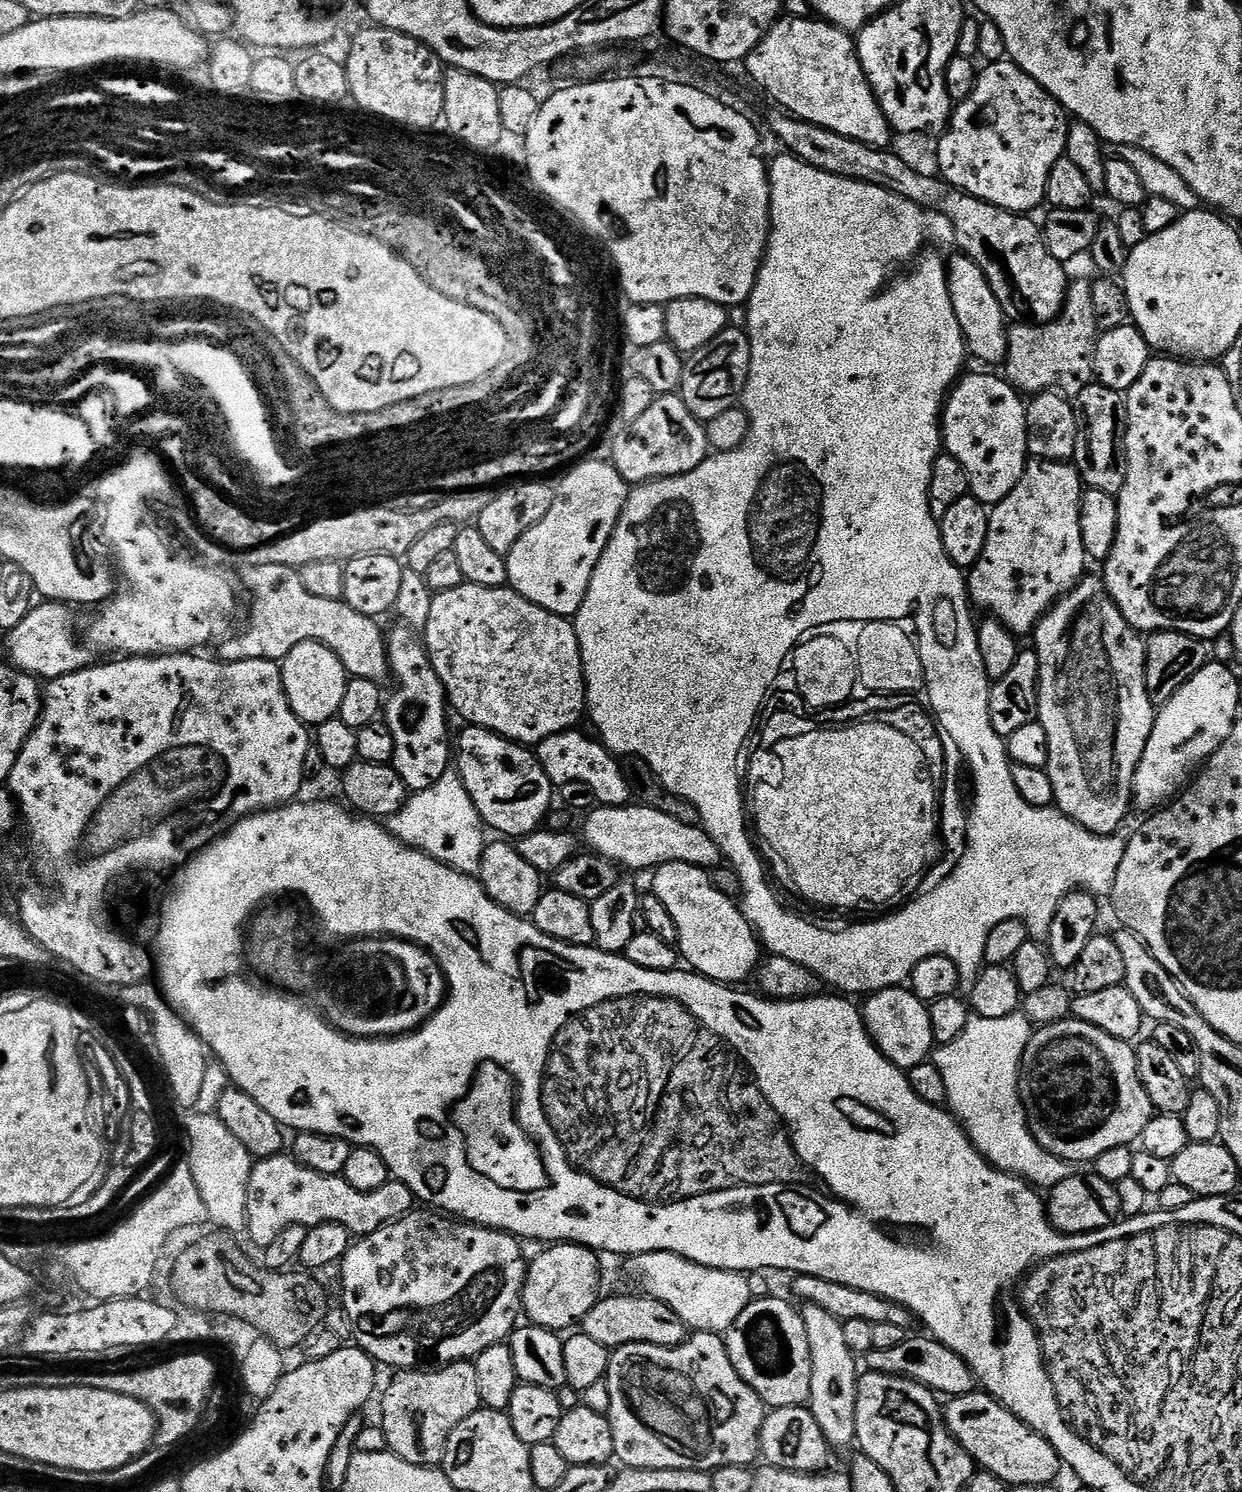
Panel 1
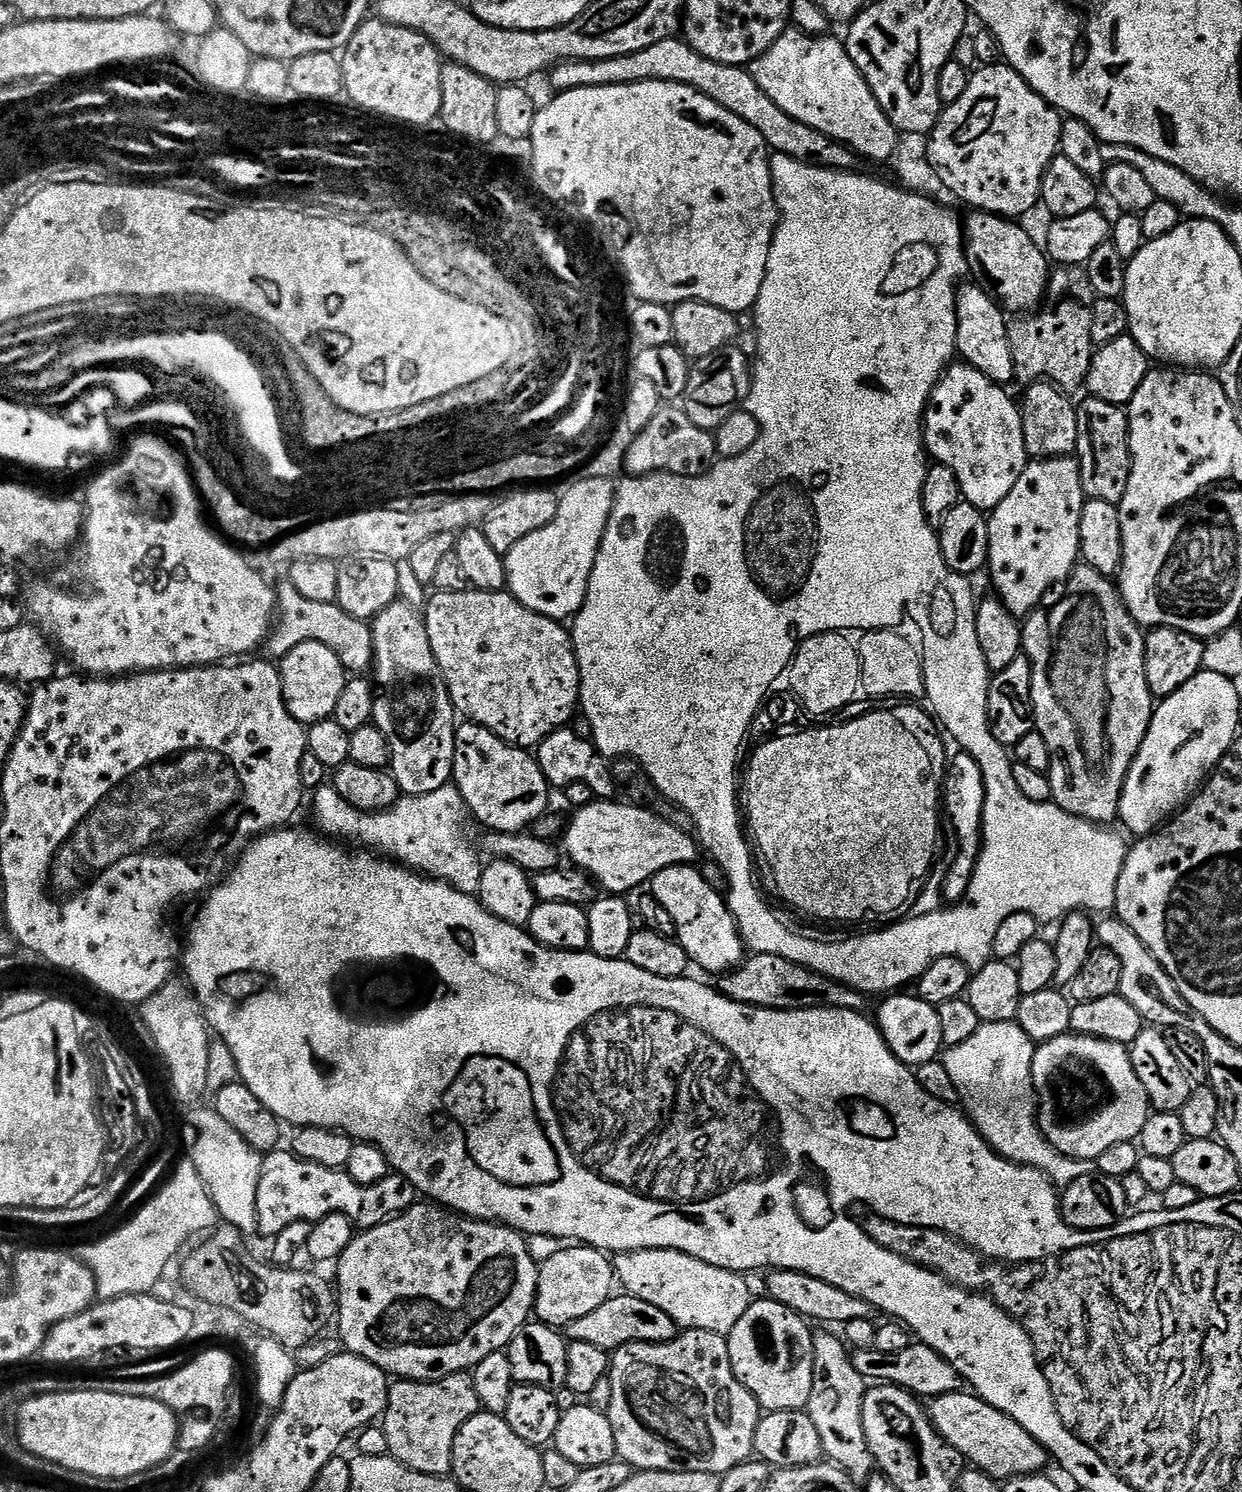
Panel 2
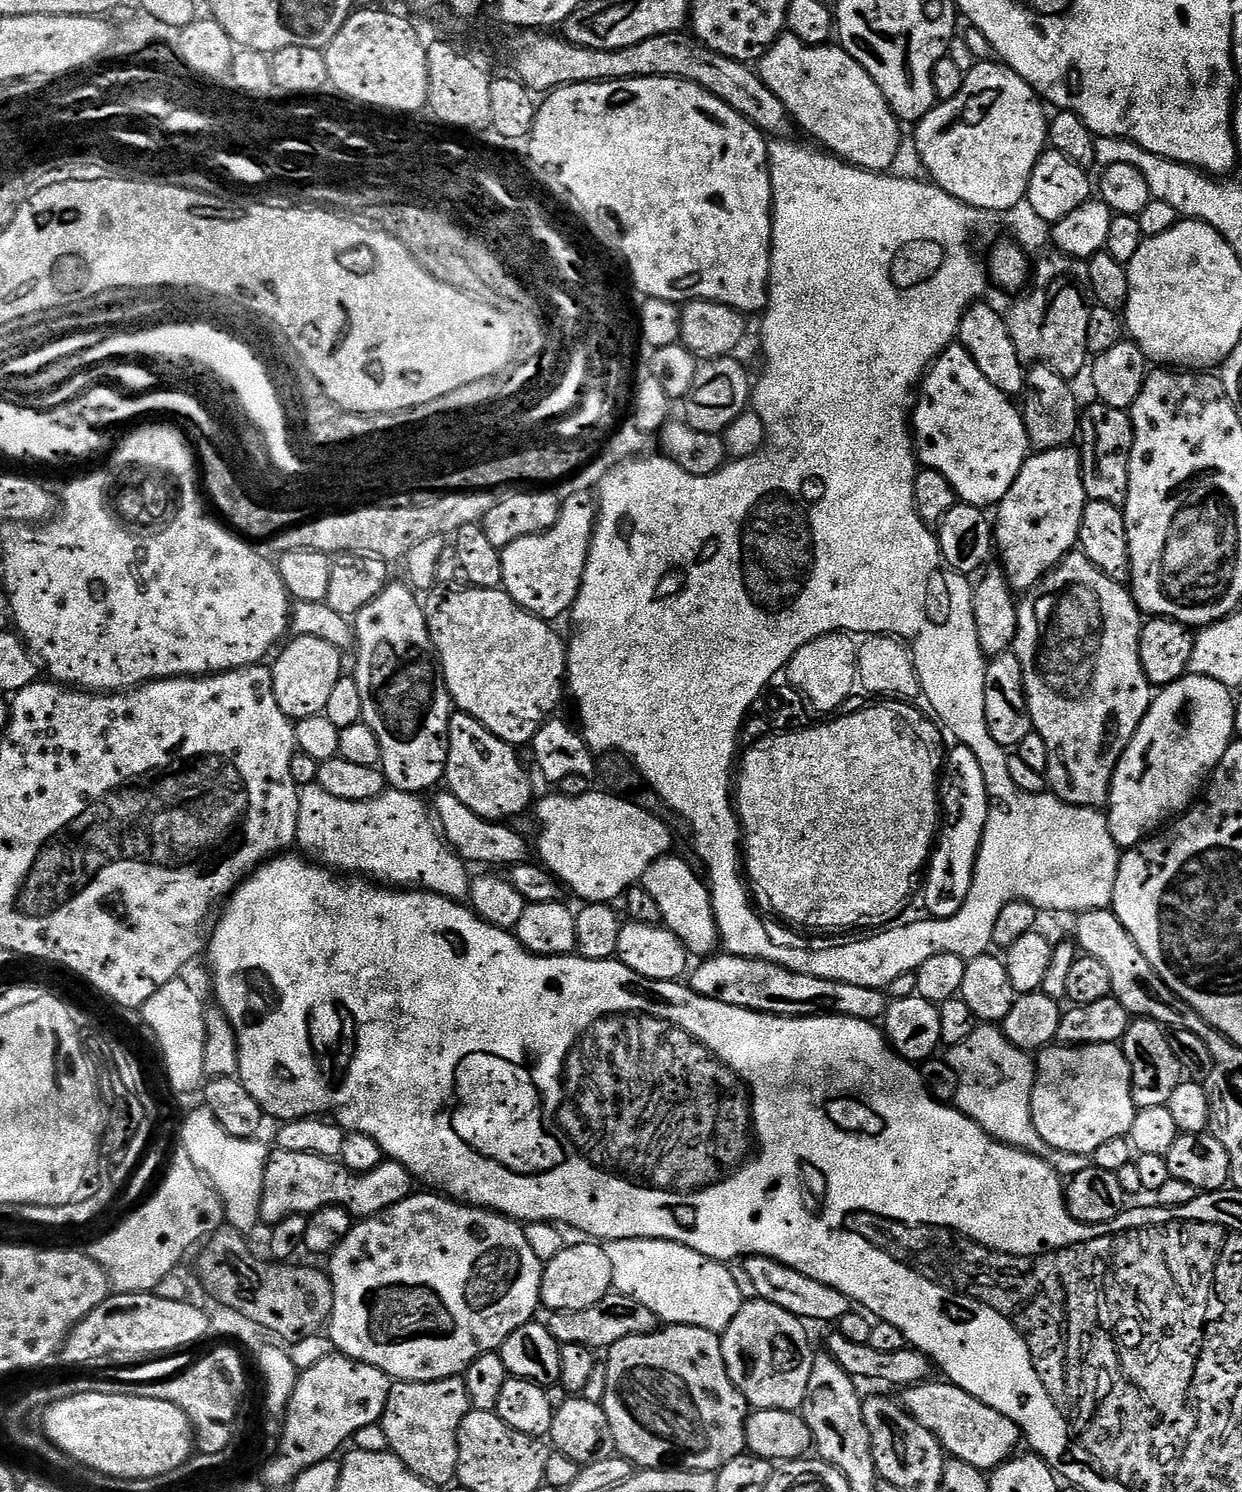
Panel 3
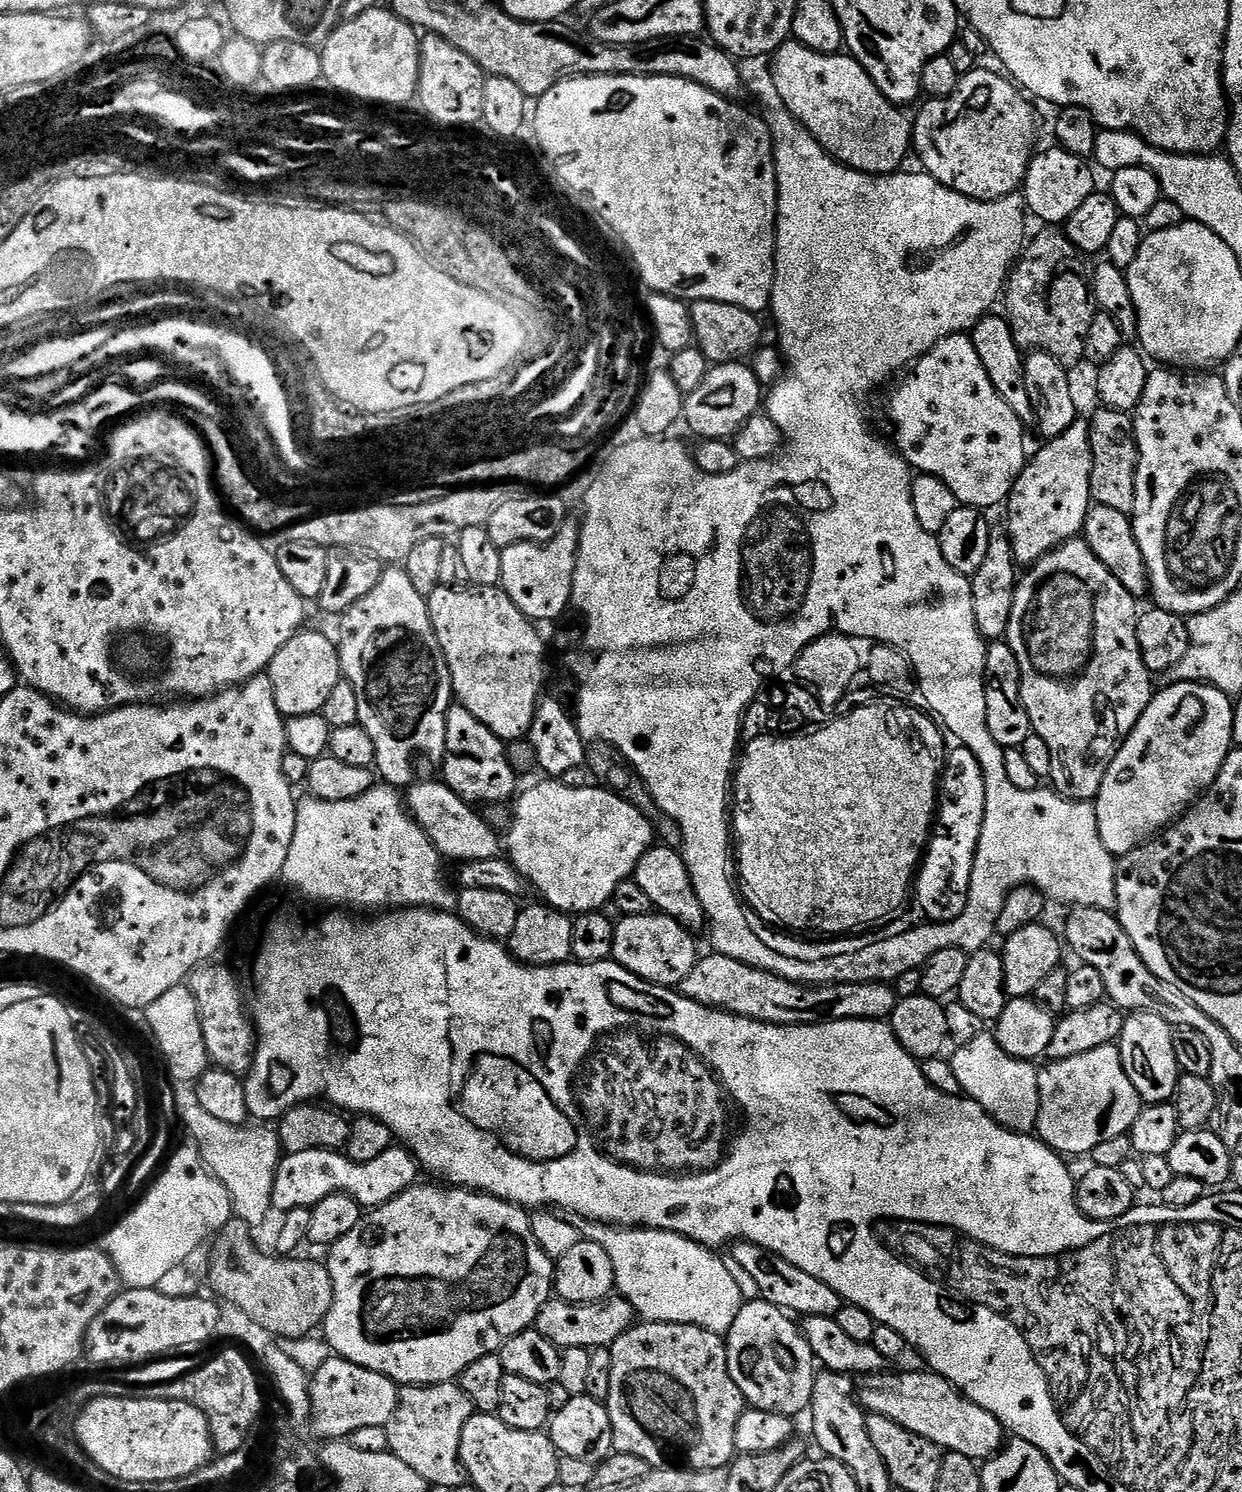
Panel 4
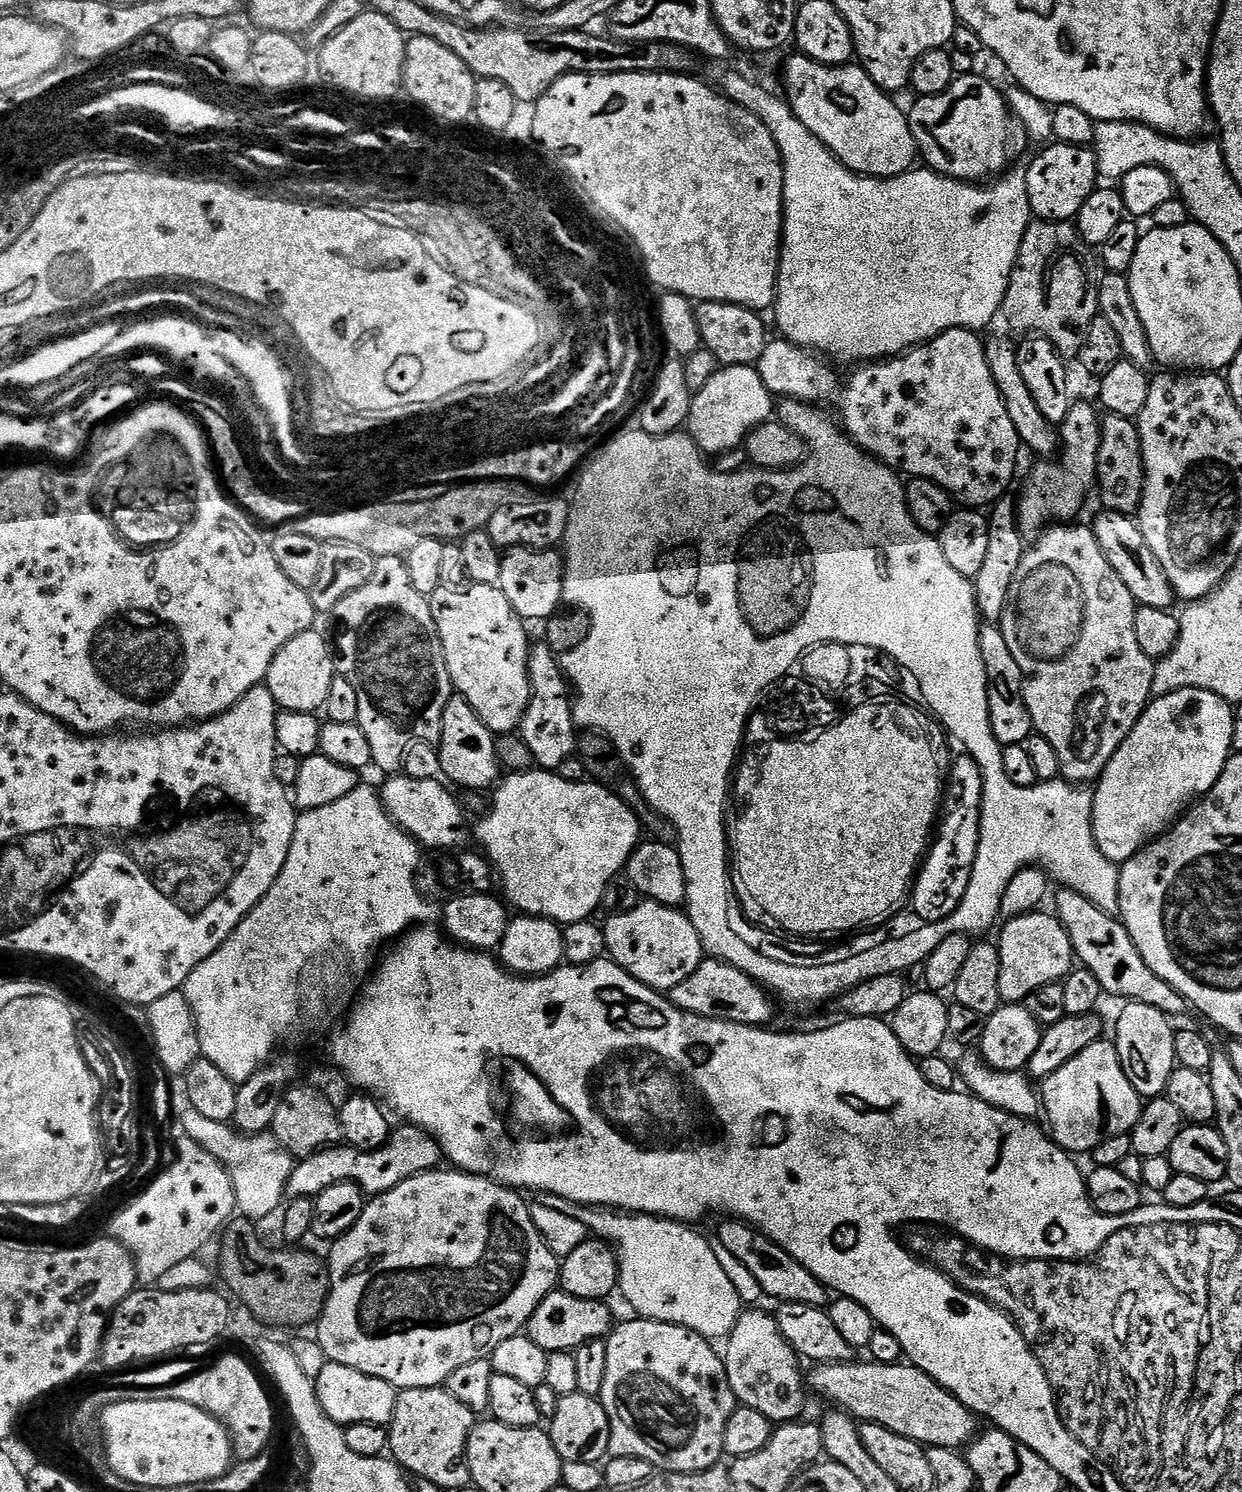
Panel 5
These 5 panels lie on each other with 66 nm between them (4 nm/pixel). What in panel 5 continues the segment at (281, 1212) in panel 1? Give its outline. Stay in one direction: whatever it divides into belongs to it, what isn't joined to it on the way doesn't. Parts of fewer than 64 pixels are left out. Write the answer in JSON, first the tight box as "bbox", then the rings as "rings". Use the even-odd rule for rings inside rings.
{"bbox":[287,1126,442,1198],"rings":[[[400,1126],[393,1131],[389,1140],[378,1150],[369,1152],[359,1152],[358,1149],[351,1146],[333,1146],[325,1148],[323,1152],[316,1152],[312,1156],[305,1156],[293,1167],[290,1178],[288,1179],[287,1195],[292,1198],[315,1198],[322,1194],[322,1190],[330,1190],[330,1186],[341,1184],[342,1182],[351,1182],[360,1185],[360,1188],[369,1197],[381,1196],[384,1192],[394,1190],[406,1178],[414,1178],[423,1172],[431,1172],[437,1167],[436,1163],[441,1163],[442,1153],[436,1141],[423,1132],[422,1129],[415,1126]]]}

